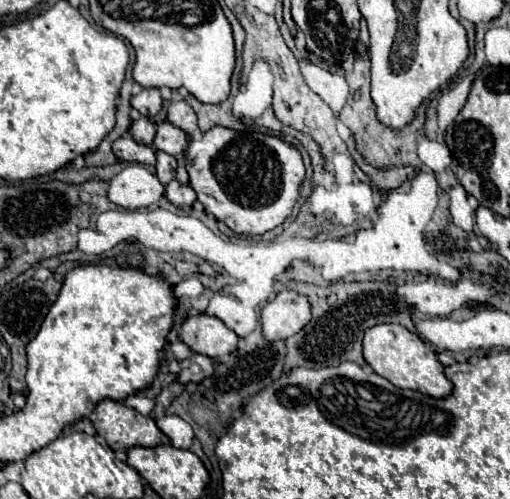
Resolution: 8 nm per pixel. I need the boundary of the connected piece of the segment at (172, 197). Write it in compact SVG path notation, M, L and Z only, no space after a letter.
M172 180L166 186L164 196L168 198L170 204L174 204L176 208L182 208L182 210L188 210L196 202L196 192L188 184L180 184L178 180Z

